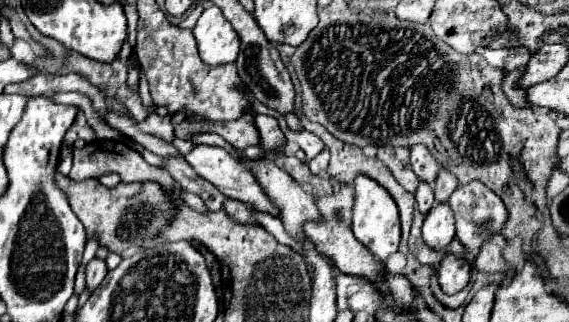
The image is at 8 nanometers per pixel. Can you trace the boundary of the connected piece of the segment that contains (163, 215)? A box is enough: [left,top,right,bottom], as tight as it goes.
[56,175,174,253]

